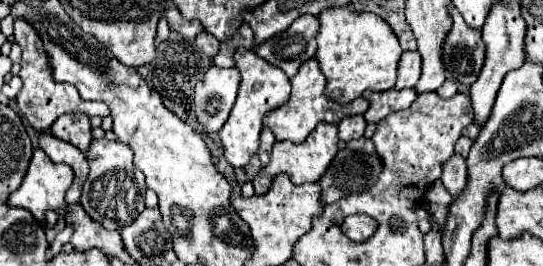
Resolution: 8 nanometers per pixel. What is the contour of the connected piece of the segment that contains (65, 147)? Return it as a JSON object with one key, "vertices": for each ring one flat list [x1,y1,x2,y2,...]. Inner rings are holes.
{"vertices":[[43,131,43,133,41,133,41,137,39,137,39,147,49,155,51,161,67,163,69,167,73,167,75,179,73,179,73,185,71,185,69,191,67,191,65,201,67,201,67,203,77,203,79,197,81,197,83,183,85,183,87,173,89,173,89,165,87,165,85,153,81,153,75,145,57,139,51,131]]}

